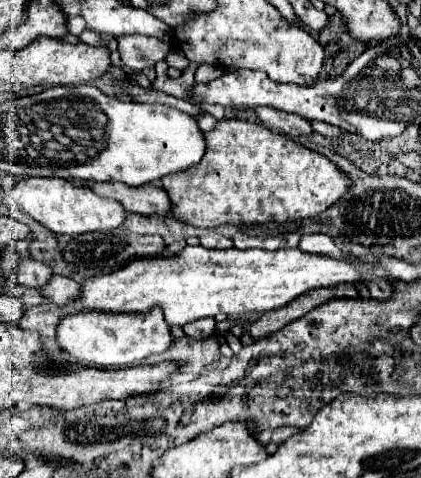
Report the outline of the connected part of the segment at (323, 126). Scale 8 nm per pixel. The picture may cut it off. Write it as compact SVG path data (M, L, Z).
M310 121L312 125L312 131L324 135L324 137L338 137L342 133L342 129L334 127L334 125L328 125L328 123L320 123L320 121Z

